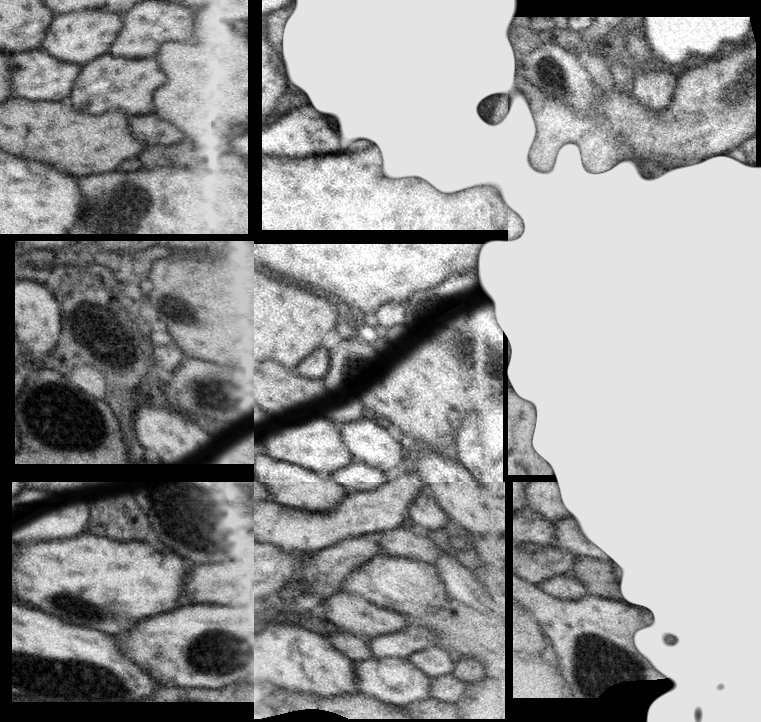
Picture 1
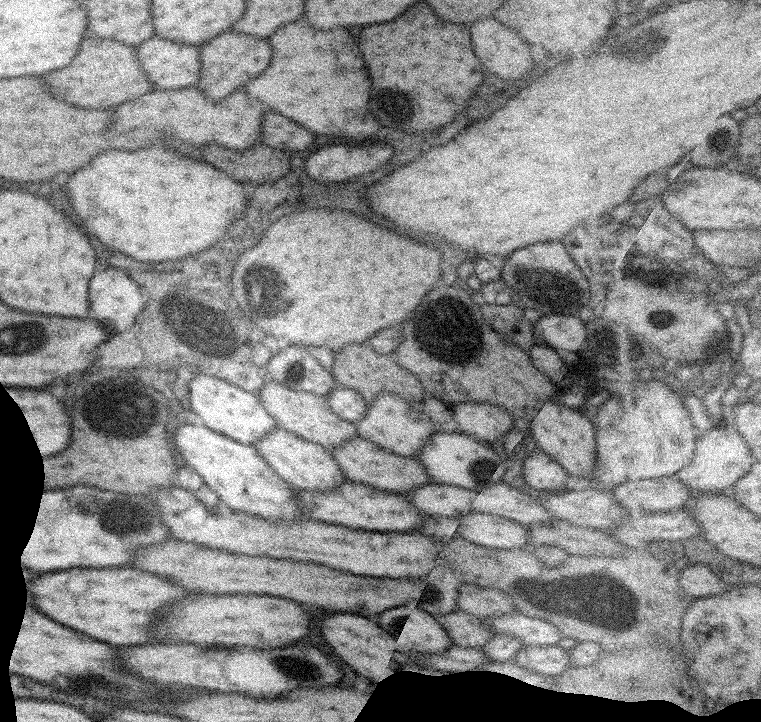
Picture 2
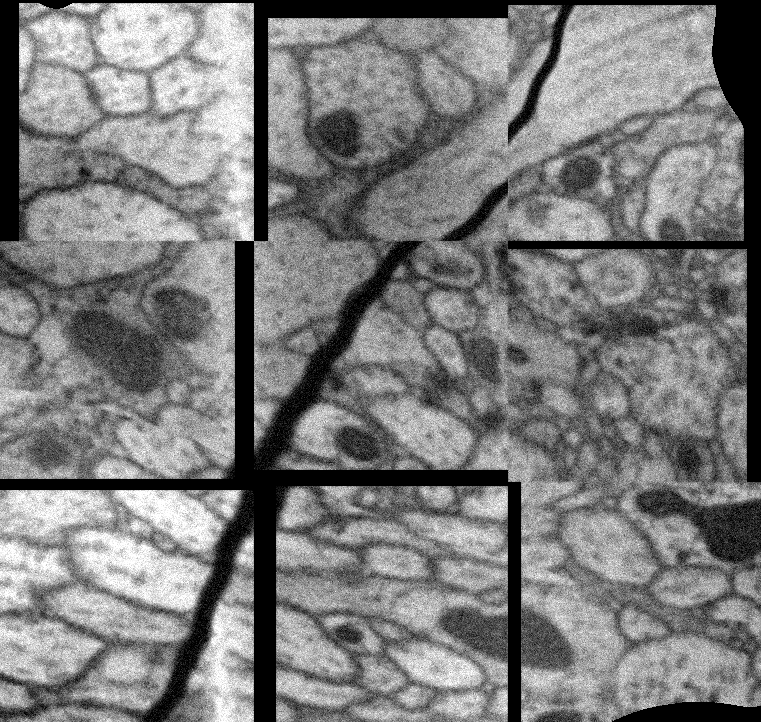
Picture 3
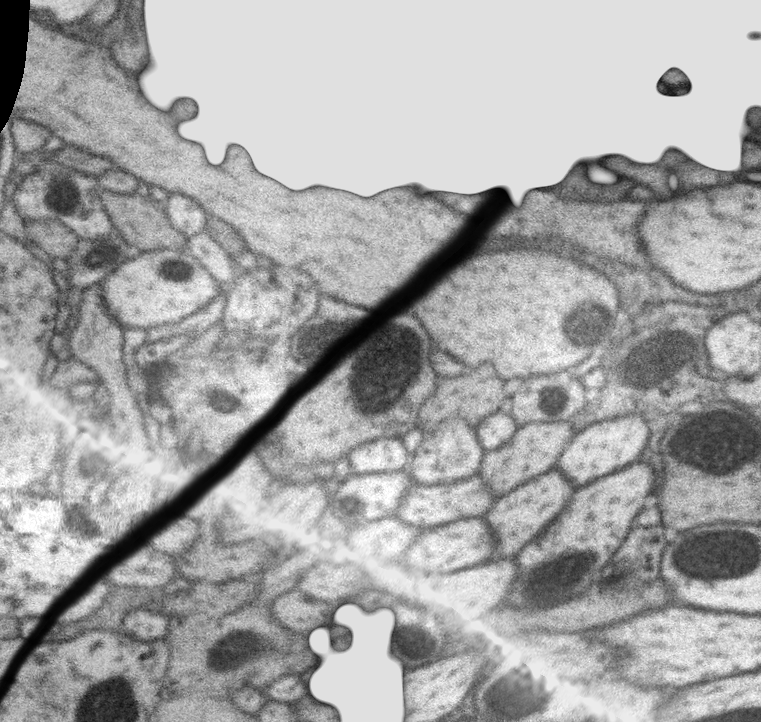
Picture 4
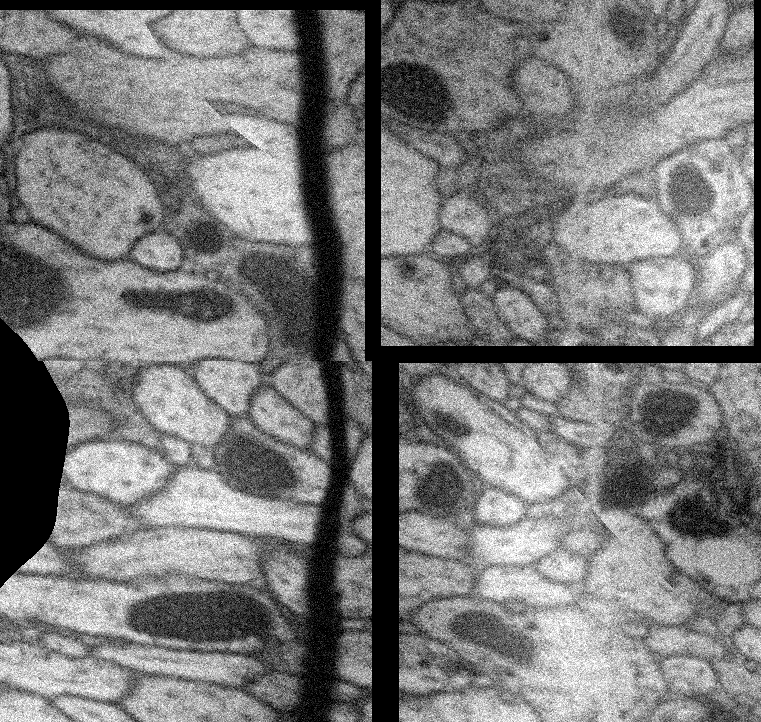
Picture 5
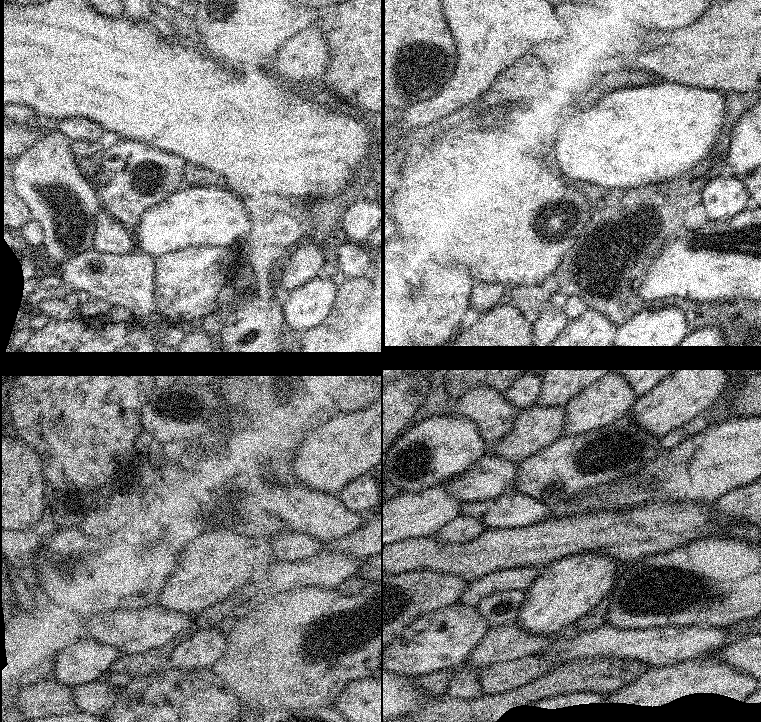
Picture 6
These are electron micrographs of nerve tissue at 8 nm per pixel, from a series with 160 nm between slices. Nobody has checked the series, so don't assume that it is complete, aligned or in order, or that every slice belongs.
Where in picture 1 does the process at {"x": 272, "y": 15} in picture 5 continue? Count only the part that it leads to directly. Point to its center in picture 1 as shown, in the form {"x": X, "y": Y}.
{"x": 36, "y": 76}

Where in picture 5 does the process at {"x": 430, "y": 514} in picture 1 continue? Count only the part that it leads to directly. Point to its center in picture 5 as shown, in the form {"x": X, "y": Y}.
{"x": 494, "y": 509}

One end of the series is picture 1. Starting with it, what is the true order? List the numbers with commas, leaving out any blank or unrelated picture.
1, 4, 2, 3, 6, 5

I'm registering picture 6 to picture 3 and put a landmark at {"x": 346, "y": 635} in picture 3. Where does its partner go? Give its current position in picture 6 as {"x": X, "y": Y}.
{"x": 496, "y": 610}

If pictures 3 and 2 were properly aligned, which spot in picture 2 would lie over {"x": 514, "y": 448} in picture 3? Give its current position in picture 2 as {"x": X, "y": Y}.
{"x": 645, "y": 414}

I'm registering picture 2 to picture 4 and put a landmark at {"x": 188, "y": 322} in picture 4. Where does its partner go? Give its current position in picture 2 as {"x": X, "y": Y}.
{"x": 709, "y": 238}

